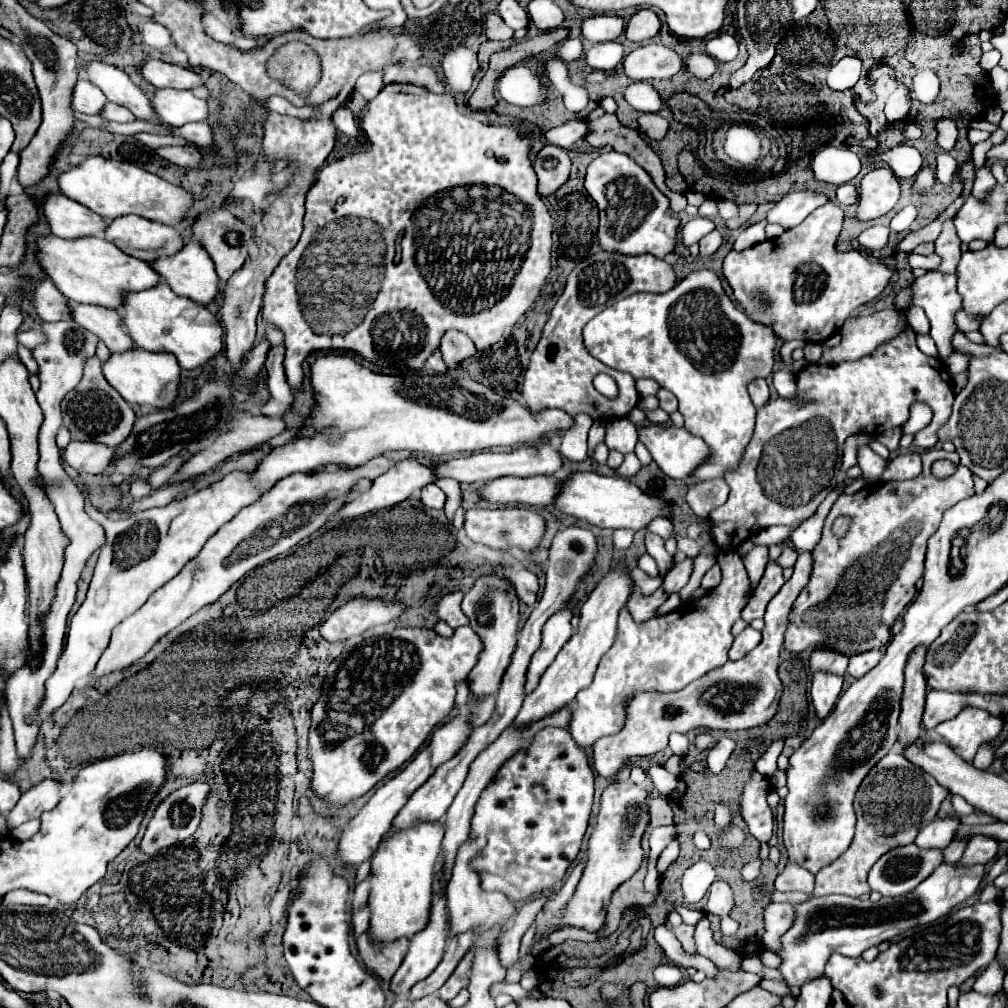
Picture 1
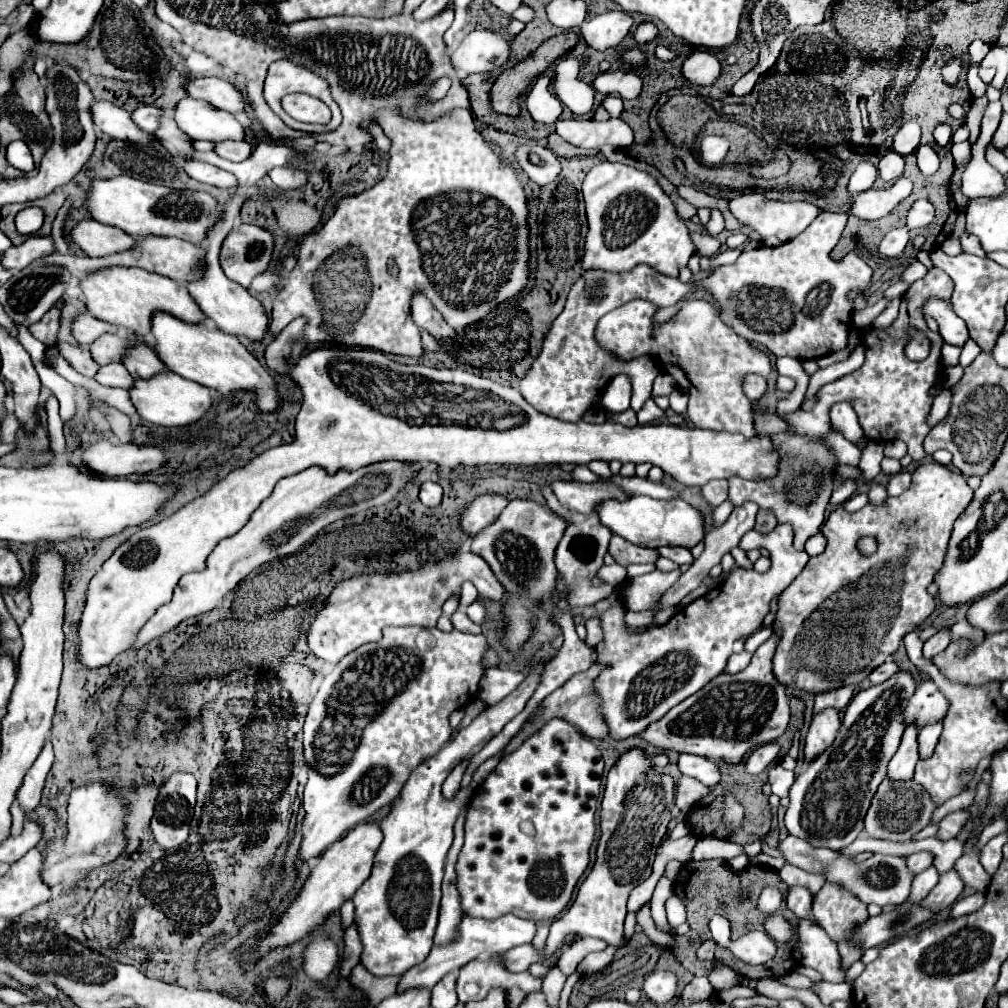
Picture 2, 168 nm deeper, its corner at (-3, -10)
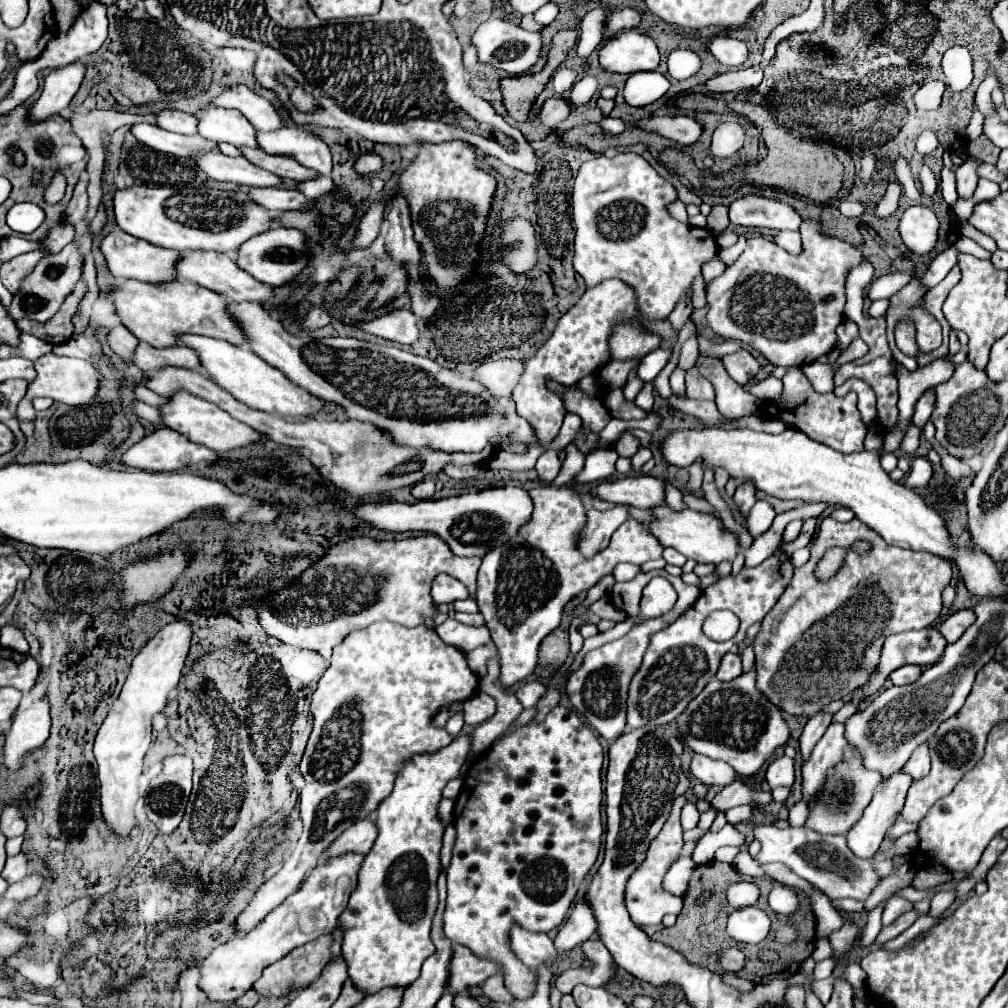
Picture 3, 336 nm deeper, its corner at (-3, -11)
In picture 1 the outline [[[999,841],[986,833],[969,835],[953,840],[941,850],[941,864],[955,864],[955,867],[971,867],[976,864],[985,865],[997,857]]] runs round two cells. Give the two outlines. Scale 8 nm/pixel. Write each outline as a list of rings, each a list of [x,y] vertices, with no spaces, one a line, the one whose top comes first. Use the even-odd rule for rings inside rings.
[[[986,833],[969,835],[962,857],[955,863],[955,867],[971,867],[976,864],[985,865],[997,857],[999,841]]]
[[[968,837],[953,840],[947,847],[944,847],[941,850],[941,864],[955,864],[962,857],[961,853],[963,853],[967,841]]]

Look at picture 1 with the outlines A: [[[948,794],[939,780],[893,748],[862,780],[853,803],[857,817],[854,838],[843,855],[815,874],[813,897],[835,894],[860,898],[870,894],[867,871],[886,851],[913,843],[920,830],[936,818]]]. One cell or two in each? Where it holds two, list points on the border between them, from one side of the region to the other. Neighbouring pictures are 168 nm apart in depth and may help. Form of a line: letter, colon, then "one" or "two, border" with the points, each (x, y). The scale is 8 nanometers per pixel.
A: one

